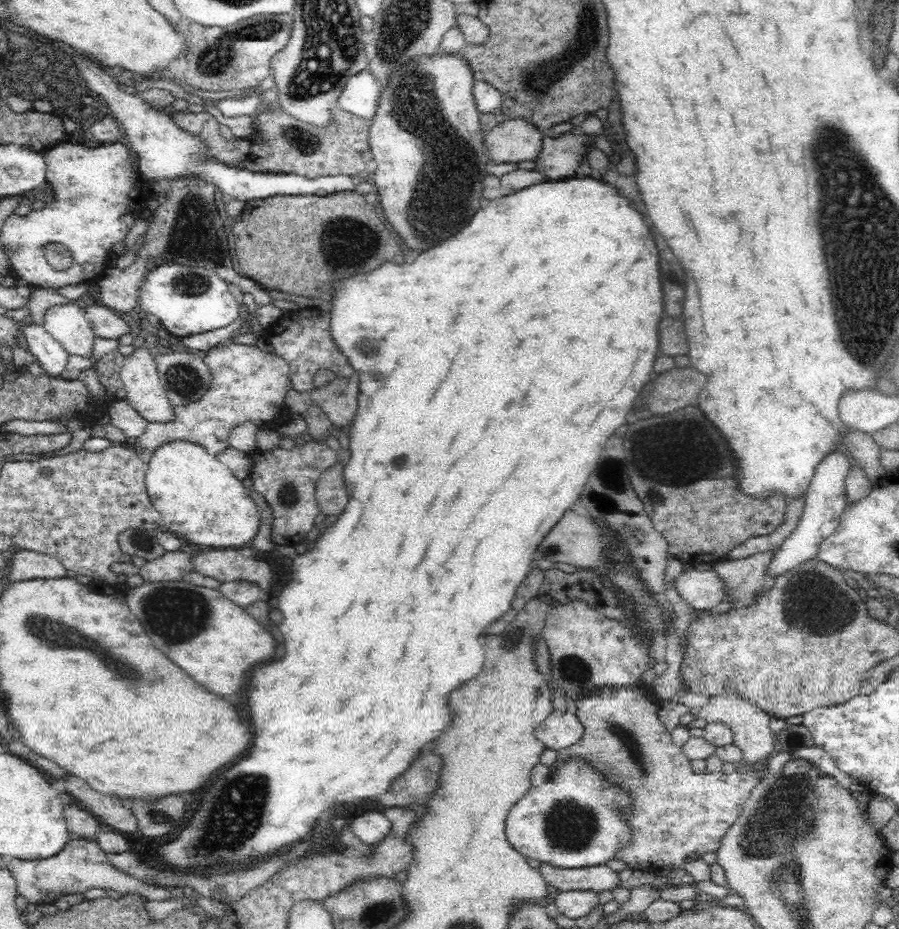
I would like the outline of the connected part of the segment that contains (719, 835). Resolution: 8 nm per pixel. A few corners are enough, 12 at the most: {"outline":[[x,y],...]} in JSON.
{"outline":[[642,688],[576,702],[557,753],[630,791],[633,869],[710,880],[768,758],[702,776]]}

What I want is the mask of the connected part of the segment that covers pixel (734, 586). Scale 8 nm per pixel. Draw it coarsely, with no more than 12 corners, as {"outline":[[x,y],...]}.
{"outline":[[777,551],[709,566],[725,580],[731,610],[750,604],[777,578]]}

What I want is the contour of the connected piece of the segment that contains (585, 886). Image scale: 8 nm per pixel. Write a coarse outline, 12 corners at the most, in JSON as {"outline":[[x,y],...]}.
{"outline":[[606,864],[539,871],[553,892],[604,892],[620,886]]}

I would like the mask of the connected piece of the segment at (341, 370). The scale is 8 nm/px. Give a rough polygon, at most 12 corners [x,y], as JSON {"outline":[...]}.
{"outline":[[298,308],[265,329],[290,386],[322,368],[355,372],[333,343],[326,311]]}

